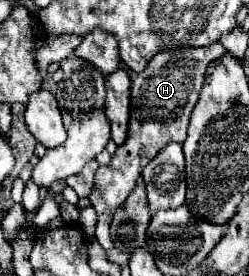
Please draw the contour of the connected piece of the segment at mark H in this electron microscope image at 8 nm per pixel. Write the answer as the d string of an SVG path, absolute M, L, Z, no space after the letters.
M213 43L209 47L191 47L191 55L187 49L173 49L173 51L161 51L155 55L155 59L149 63L149 67L141 75L133 75L133 87L131 87L131 99L133 99L133 111L131 111L131 123L129 123L129 137L125 145L117 147L115 155L111 157L111 163L107 167L99 167L95 173L95 189L89 193L89 201L93 209L97 211L97 229L95 239L99 245L107 251L113 247L111 235L109 235L109 223L113 219L113 213L119 205L125 203L129 193L133 191L141 169L157 155L161 147L169 141L183 143L187 137L187 125L191 111L197 103L199 91L205 81L207 65L219 57L223 57L227 51L221 43Z

